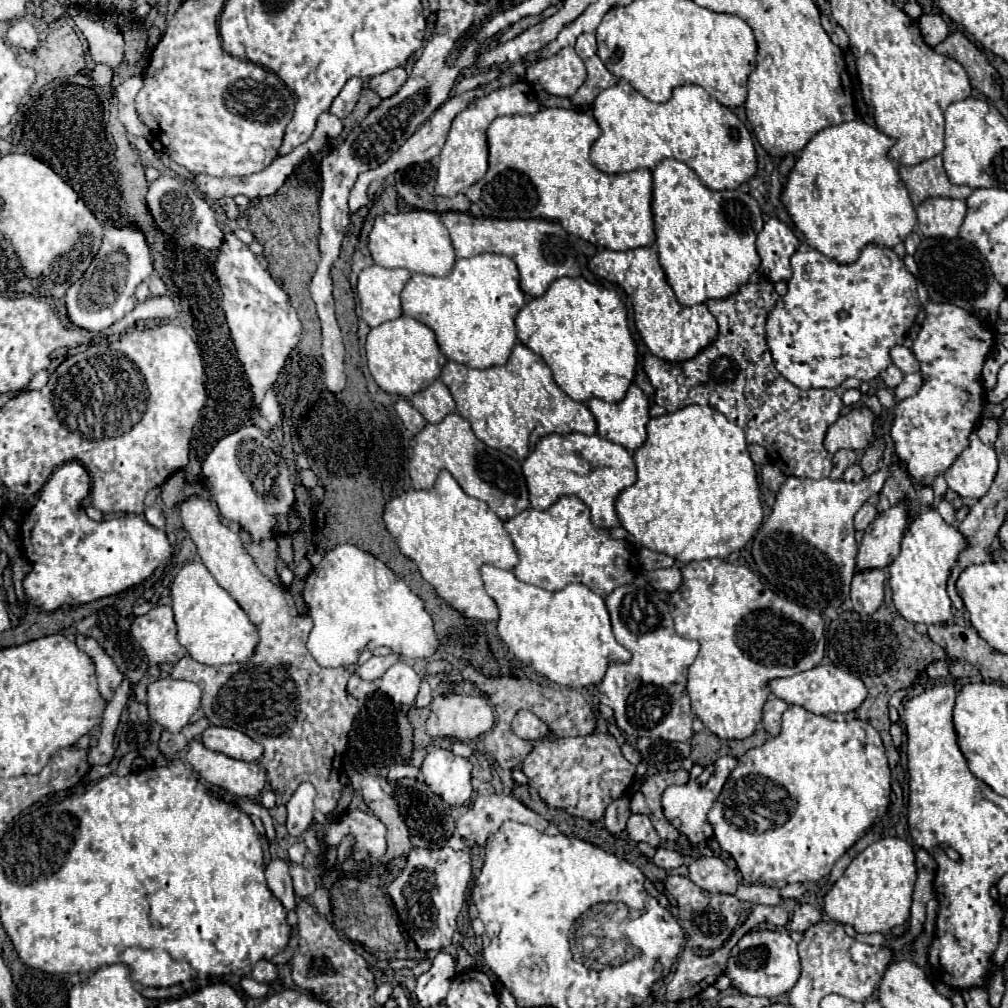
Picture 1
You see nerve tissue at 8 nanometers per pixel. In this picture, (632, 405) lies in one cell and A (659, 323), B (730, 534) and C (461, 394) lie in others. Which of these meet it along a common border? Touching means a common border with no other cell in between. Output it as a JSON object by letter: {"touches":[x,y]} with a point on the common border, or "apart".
{"A":"apart","B":{"touches":[646,435]},"C":{"touches":[593,417]}}

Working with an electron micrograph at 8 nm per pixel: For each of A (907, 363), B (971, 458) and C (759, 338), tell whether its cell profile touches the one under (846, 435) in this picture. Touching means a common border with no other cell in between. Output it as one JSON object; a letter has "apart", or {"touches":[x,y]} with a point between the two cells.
{"A":"apart","B":"apart","C":{"touches":[825,434]}}

